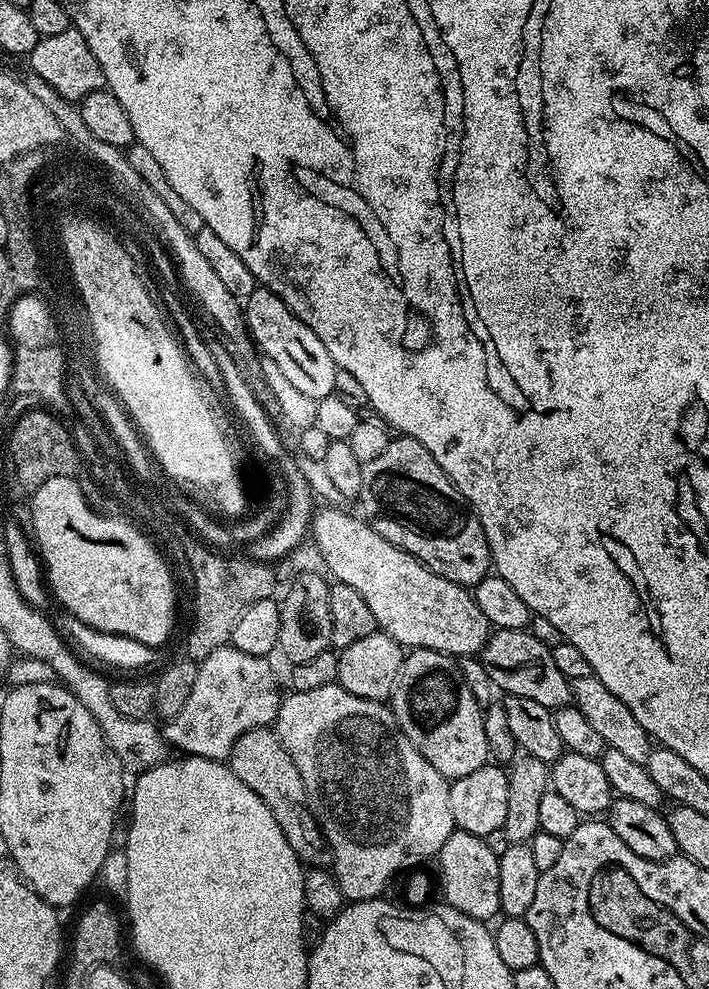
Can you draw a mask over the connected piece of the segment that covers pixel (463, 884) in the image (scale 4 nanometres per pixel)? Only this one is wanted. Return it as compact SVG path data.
M459 830L452 832L442 846L438 863L440 863L438 888L441 893L444 891L443 899L448 907L485 922L491 921L491 916L500 912L498 898L500 857L492 853L490 846L486 846L484 837Z

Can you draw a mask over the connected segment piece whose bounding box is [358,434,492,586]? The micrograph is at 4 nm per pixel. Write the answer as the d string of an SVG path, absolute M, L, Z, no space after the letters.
M397 435L374 462L366 462L362 470L362 490L358 497L359 511L368 525L386 542L394 542L406 554L420 560L435 576L446 578L455 584L475 586L492 568L492 555L486 542L486 534L472 512L464 495L450 482L446 470L434 462L434 454L414 438Z

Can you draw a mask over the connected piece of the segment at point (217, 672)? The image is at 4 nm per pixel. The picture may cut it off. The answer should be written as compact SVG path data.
M231 646L214 650L199 661L190 698L163 725L169 745L180 754L224 762L232 755L234 742L242 734L269 727L280 709L282 691L276 685L275 670L268 663L265 657L242 654L242 650Z

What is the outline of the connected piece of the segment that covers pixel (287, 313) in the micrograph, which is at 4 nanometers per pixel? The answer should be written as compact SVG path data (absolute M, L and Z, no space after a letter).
M257 286L243 301L242 307L248 335L252 337L255 347L264 351L267 360L274 362L297 390L303 390L315 400L333 395L337 366L330 358L326 346L322 346L322 338L318 338L310 326L303 324L269 288L263 286Z

